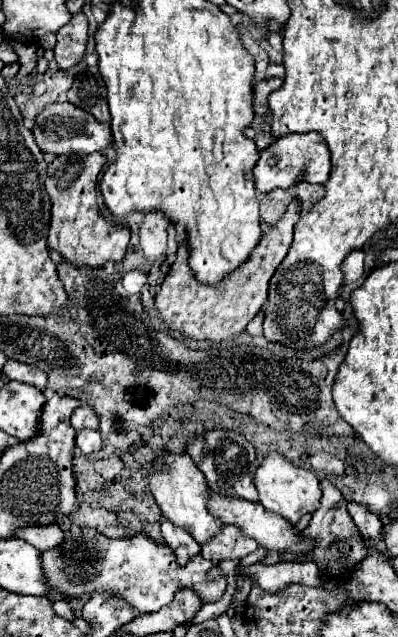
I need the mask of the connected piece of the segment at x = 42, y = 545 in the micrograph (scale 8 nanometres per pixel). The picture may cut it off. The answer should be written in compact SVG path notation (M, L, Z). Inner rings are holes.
M57 524L37 526L37 528L23 528L23 530L17 532L17 536L21 540L29 542L31 546L35 546L41 552L51 550L51 548L59 548L59 544L63 544L63 538L67 538Z

